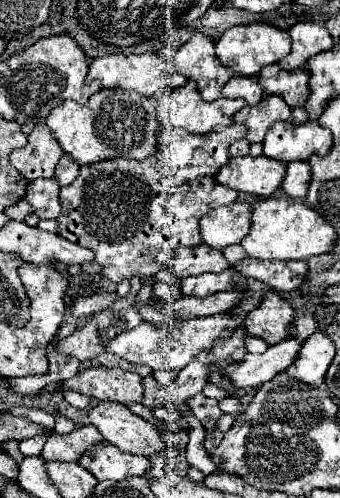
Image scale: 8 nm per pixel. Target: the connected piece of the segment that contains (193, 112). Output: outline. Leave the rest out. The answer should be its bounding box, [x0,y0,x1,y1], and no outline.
[159,80,247,134]

